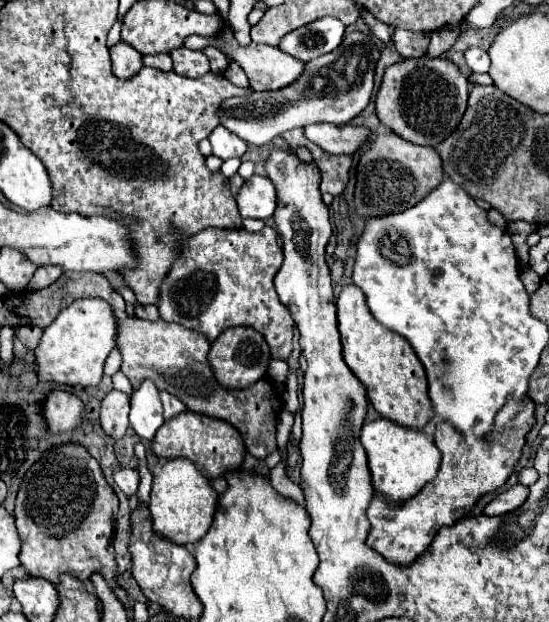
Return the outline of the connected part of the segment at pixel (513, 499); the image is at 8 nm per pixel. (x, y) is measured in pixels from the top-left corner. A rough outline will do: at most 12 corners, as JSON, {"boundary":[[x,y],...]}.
{"boundary":[[515,485],[485,507],[485,515],[505,515],[521,507],[529,487]]}

